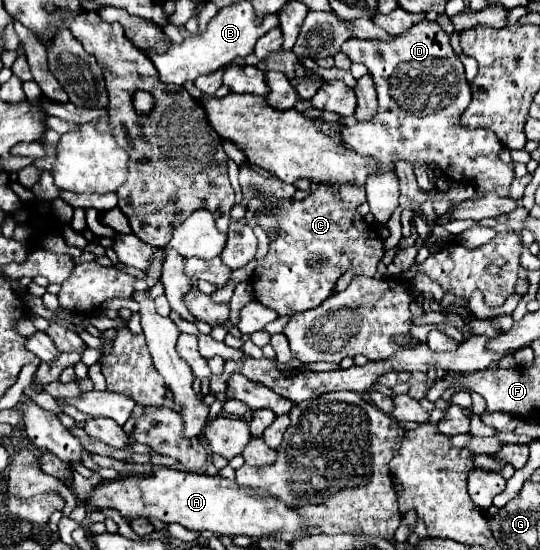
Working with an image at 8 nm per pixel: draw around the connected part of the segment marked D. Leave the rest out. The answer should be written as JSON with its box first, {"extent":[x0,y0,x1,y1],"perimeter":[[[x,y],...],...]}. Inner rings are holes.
{"extent":[342,20,514,224],"perimeter":[[[422,20],[414,24],[408,32],[400,34],[394,42],[386,44],[380,40],[360,40],[360,38],[350,38],[342,44],[342,52],[350,56],[354,62],[362,62],[376,86],[378,92],[378,114],[374,122],[357,122],[352,127],[342,128],[342,140],[356,150],[358,154],[368,154],[384,164],[384,170],[370,176],[366,182],[366,198],[370,204],[370,210],[376,218],[378,224],[386,224],[392,216],[392,212],[398,208],[398,180],[394,172],[394,162],[396,160],[422,160],[426,164],[434,162],[436,166],[442,168],[444,174],[450,178],[462,182],[462,180],[474,180],[478,190],[484,192],[496,192],[498,196],[508,196],[510,182],[514,180],[514,166],[504,164],[498,154],[500,154],[500,142],[492,130],[470,130],[460,124],[460,114],[464,108],[470,104],[470,86],[464,78],[464,66],[460,58],[454,54],[450,46],[448,34],[438,26],[438,22]]]}

